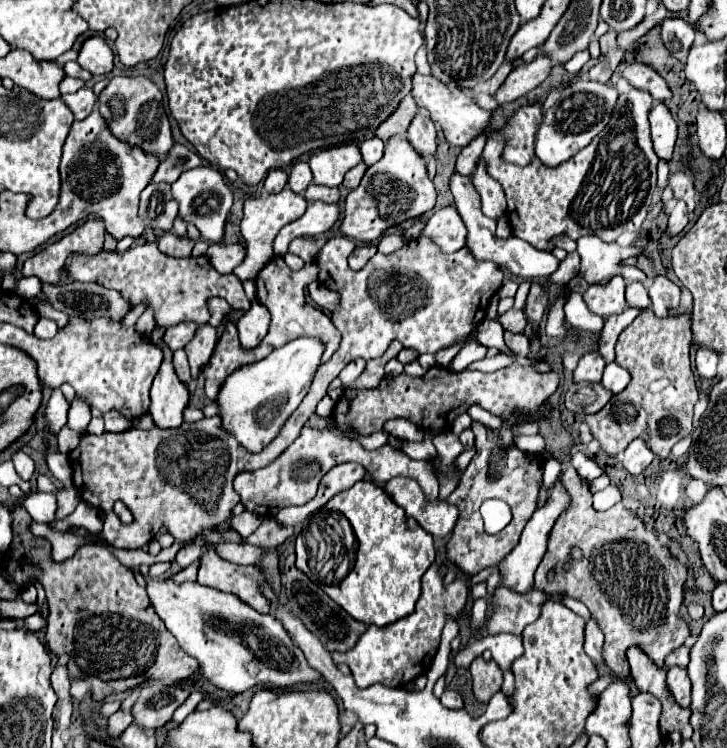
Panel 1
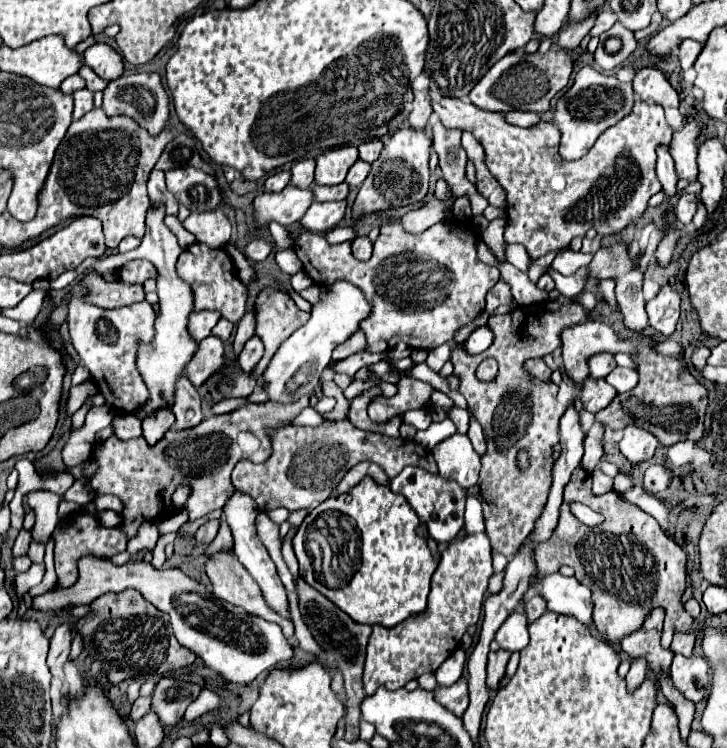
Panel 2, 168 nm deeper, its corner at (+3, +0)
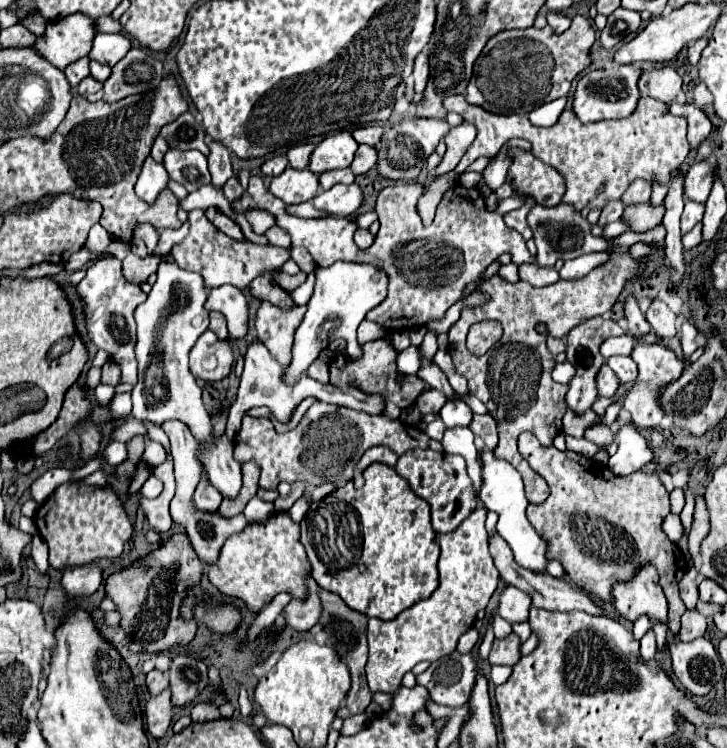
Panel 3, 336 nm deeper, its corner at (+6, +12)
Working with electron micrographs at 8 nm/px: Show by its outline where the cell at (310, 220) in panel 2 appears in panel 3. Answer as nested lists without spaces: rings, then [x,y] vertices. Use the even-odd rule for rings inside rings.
[[[354,182],[350,186],[336,184],[332,190],[320,192],[312,202],[318,210],[326,210],[332,216],[352,216],[362,206],[362,188]]]

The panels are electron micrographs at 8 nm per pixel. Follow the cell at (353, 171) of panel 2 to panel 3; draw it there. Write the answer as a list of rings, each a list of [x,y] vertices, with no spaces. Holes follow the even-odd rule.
[[[360,144],[356,154],[354,154],[354,162],[352,162],[352,172],[354,174],[364,174],[368,172],[370,168],[374,168],[378,162],[378,150],[374,146],[368,146],[368,144]]]

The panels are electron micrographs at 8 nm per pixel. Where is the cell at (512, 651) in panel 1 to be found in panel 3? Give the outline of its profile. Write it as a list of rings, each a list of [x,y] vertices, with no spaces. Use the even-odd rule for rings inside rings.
[[[506,586],[500,594],[500,606],[498,606],[498,614],[512,622],[524,622],[528,620],[528,610],[530,610],[530,594],[514,588],[514,586]]]

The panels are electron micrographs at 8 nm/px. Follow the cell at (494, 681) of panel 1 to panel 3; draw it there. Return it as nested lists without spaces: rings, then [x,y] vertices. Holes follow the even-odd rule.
[[[514,632],[502,640],[494,640],[490,656],[488,656],[490,664],[506,664],[506,666],[514,666],[520,658],[522,658],[520,656],[520,638]]]

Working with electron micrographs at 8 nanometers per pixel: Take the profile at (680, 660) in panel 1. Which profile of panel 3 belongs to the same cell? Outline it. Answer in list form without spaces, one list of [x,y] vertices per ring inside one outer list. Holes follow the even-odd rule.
[[[686,610],[682,616],[682,628],[680,628],[680,640],[690,642],[700,638],[706,632],[706,618],[698,610]]]

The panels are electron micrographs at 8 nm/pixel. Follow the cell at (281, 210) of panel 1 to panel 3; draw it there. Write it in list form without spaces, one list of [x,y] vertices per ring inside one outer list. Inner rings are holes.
[[[286,168],[280,176],[272,178],[270,192],[284,200],[286,204],[300,204],[306,200],[312,200],[318,194],[318,176],[306,170],[294,170]]]

